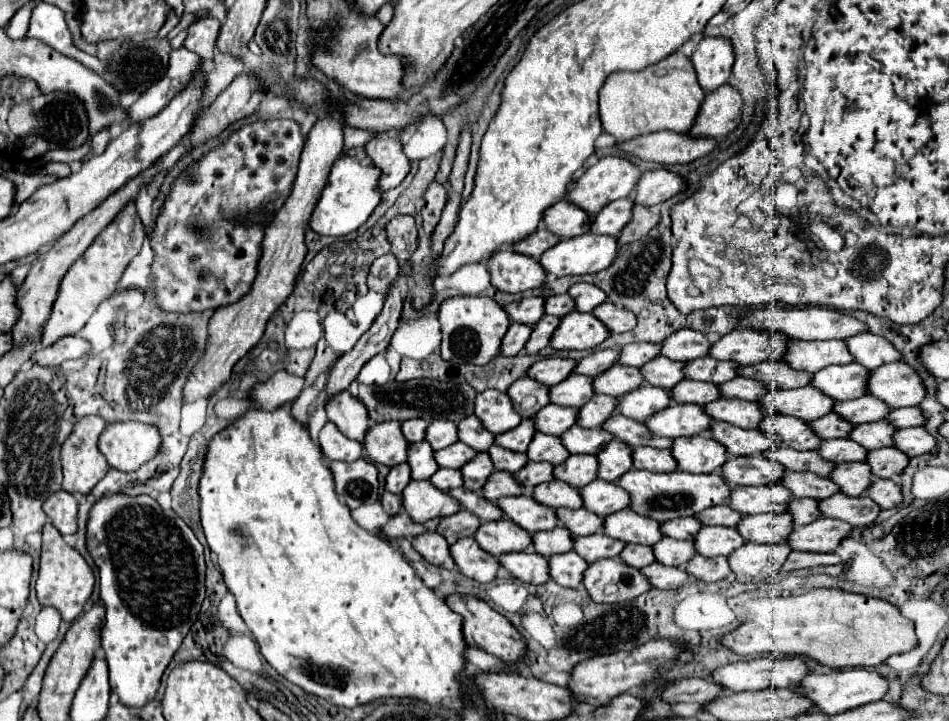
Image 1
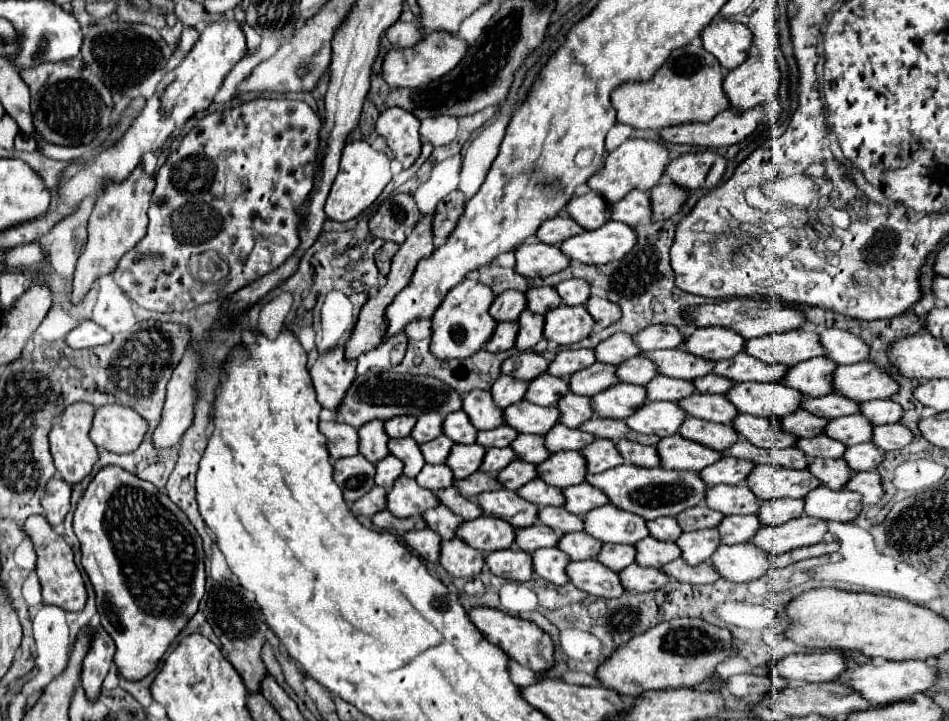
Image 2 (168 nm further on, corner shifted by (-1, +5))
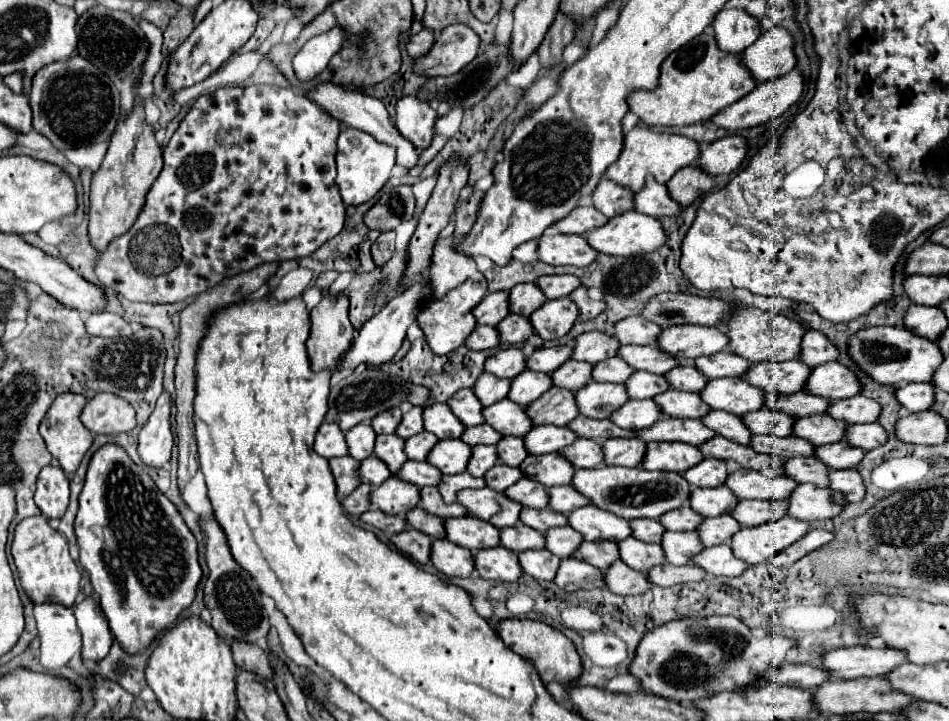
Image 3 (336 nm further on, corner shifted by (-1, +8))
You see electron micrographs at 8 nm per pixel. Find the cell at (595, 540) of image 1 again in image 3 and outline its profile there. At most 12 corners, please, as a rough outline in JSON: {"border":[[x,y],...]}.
{"border":[[570,526],[550,528],[546,548],[570,558],[584,538]]}

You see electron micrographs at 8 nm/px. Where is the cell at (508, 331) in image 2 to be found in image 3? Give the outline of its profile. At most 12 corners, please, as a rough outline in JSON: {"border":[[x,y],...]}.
{"border":[[476,326],[466,346],[488,350],[500,344],[494,326]]}

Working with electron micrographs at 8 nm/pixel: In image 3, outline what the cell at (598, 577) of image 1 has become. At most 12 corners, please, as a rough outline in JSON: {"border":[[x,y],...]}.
{"border":[[562,560],[554,582],[566,592],[606,588],[604,572]]}

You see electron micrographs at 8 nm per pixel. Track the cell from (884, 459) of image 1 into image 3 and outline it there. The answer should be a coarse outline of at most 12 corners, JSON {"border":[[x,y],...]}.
{"border":[[842,442],[818,446],[814,456],[832,470],[856,468],[866,450]]}

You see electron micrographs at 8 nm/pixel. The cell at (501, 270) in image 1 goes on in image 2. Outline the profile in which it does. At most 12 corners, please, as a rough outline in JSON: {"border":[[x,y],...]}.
{"border":[[522,243],[516,271],[548,277],[572,263],[560,247]]}

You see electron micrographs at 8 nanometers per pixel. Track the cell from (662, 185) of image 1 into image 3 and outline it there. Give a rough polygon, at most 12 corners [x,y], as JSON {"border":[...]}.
{"border":[[740,136],[702,142],[694,166],[710,176],[742,164],[748,144]]}

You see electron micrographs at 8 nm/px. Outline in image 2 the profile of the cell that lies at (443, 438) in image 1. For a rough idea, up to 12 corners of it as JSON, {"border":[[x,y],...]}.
{"border":[[420,415],[410,437],[426,443],[442,435],[442,417]]}

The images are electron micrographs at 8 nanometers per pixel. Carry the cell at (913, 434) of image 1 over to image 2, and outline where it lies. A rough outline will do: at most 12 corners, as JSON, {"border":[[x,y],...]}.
{"border":[[902,423],[872,429],[872,443],[882,451],[902,449],[912,433]]}

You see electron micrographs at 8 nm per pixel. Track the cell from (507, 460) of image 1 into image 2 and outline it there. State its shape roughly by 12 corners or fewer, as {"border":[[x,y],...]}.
{"border":[[486,449],[478,471],[496,475],[512,459],[514,451]]}

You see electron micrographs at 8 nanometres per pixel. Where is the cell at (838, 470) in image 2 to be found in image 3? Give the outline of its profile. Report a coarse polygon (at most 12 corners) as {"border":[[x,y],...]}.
{"border":[[814,456],[790,458],[782,472],[798,482],[828,486],[826,464]]}

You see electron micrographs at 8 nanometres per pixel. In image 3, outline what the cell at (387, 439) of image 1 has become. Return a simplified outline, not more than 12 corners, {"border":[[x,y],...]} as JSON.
{"border":[[370,424],[348,434],[348,454],[364,460],[374,454],[376,434]]}

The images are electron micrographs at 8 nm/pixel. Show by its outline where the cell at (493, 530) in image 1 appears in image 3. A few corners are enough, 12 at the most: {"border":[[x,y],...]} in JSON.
{"border":[[476,516],[446,518],[446,538],[472,552],[500,544],[500,528]]}

